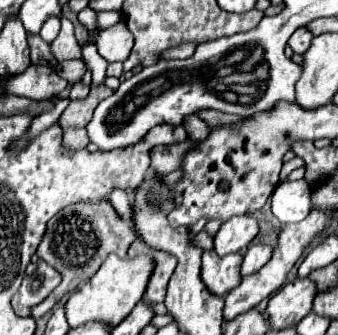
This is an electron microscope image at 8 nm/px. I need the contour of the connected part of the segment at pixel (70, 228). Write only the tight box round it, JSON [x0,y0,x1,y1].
[31,201,135,319]

